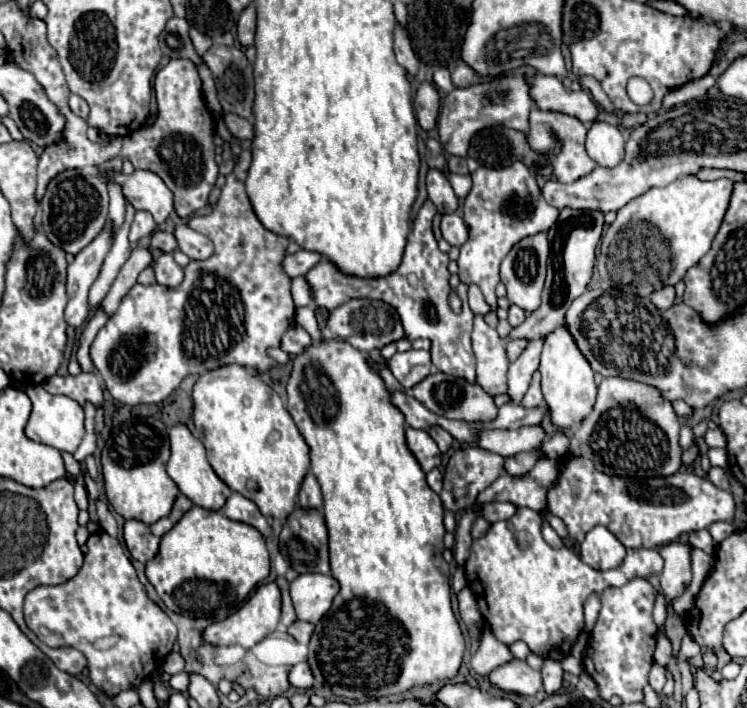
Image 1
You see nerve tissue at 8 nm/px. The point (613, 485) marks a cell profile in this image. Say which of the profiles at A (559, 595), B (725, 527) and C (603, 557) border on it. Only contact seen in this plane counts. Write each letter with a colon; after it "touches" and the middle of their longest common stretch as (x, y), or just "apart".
A: touches (642, 547)
B: touches (719, 520)
C: touches (608, 530)

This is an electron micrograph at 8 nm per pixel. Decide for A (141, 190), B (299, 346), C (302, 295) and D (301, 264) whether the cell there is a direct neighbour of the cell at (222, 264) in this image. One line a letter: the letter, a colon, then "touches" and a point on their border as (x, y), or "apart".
A: apart
B: touches (283, 334)
C: touches (291, 294)
D: touches (283, 270)

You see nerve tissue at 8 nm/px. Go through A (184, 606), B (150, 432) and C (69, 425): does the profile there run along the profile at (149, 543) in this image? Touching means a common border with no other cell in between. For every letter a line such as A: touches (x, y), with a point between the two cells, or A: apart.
A: touches (156, 551)
B: touches (139, 520)
C: apart

